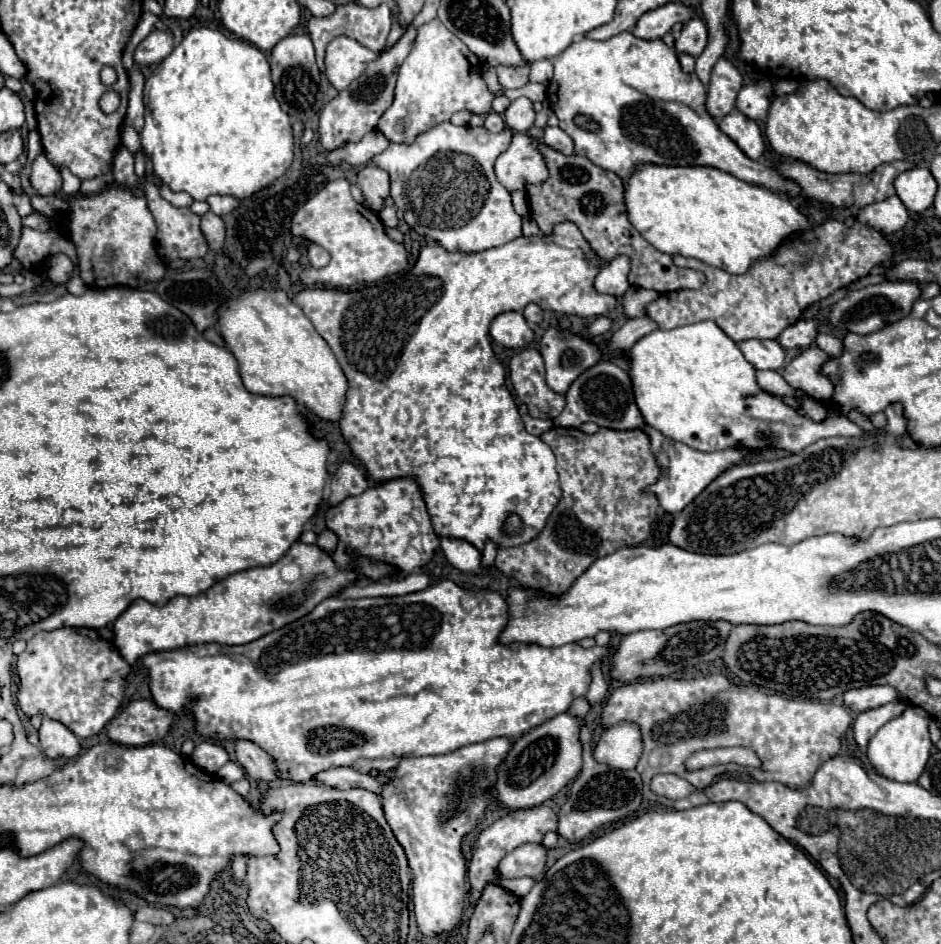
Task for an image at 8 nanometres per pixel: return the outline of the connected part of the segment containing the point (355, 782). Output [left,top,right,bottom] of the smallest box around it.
[314,768,382,794]

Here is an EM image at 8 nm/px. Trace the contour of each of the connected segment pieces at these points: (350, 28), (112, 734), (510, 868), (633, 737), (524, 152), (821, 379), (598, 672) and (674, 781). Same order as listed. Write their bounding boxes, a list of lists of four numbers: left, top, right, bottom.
[[308,2,392,73],[108,700,172,746],[498,844,546,880],[594,722,642,770],[496,134,546,190],[782,344,834,406],[586,664,606,706],[650,774,694,798]]

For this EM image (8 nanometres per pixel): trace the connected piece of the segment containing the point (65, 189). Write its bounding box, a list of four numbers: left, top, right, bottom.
[62,168,80,196]

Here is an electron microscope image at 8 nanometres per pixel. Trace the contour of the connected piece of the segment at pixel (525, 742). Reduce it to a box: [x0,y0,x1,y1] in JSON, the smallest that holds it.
[496,712,586,808]

